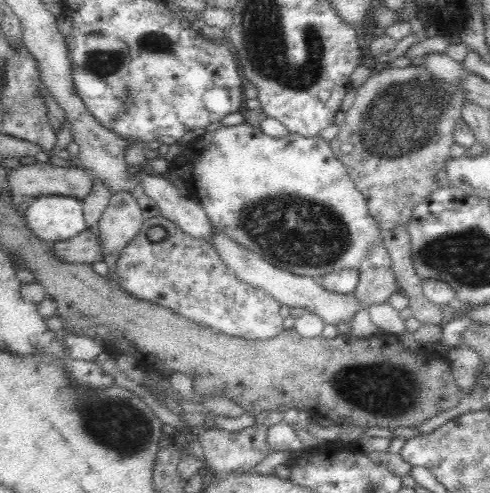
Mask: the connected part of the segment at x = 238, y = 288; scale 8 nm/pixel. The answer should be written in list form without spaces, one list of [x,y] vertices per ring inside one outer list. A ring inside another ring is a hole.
[[[162,214],[155,218],[144,218],[139,233],[119,252],[113,274],[119,286],[127,292],[143,300],[167,307],[193,322],[207,325],[210,329],[229,336],[265,341],[276,337],[284,329],[285,310],[270,294],[267,294],[262,288],[253,287],[239,280],[223,263],[221,255],[217,253],[213,244],[191,237]],[[154,226],[160,226],[167,231],[167,235],[161,242],[151,242],[147,238],[148,230]]]

